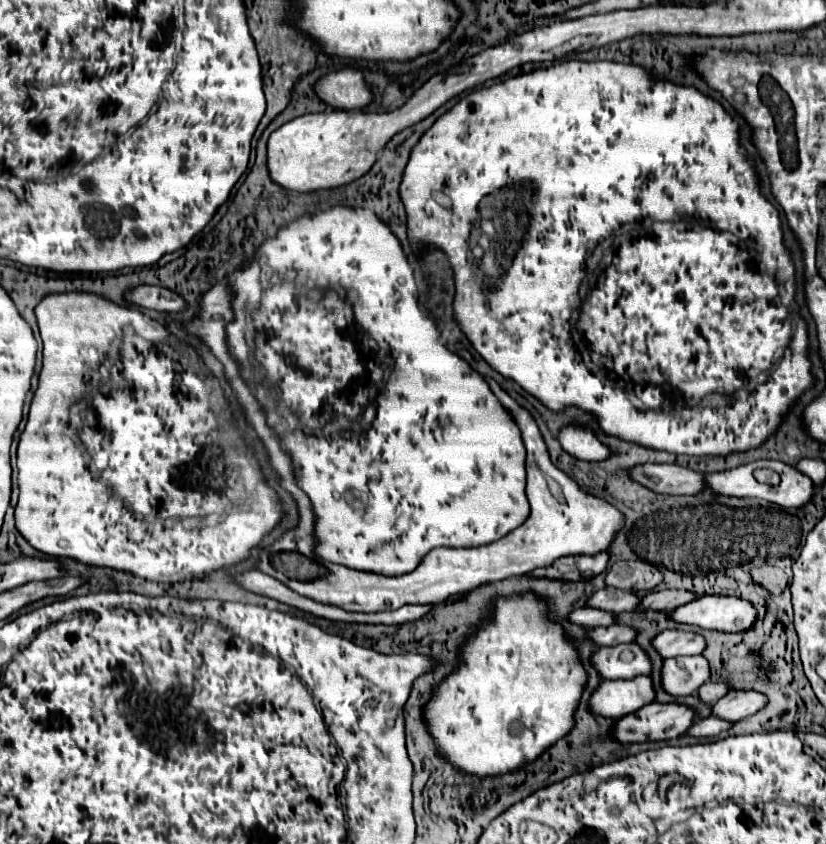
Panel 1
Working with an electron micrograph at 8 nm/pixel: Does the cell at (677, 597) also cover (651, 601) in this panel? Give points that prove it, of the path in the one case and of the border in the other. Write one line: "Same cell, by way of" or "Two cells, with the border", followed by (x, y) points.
Same cell, by way of (664, 599)

